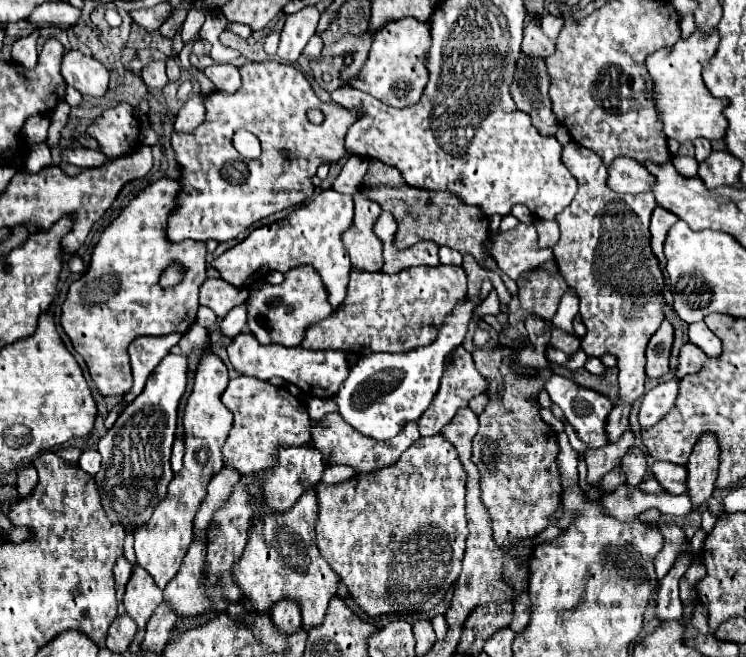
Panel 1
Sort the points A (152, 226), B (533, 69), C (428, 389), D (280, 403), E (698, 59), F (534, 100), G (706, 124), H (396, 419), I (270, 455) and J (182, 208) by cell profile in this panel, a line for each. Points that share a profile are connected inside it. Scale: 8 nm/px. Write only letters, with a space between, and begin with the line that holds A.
A
B F
C H
D I
E G
J

